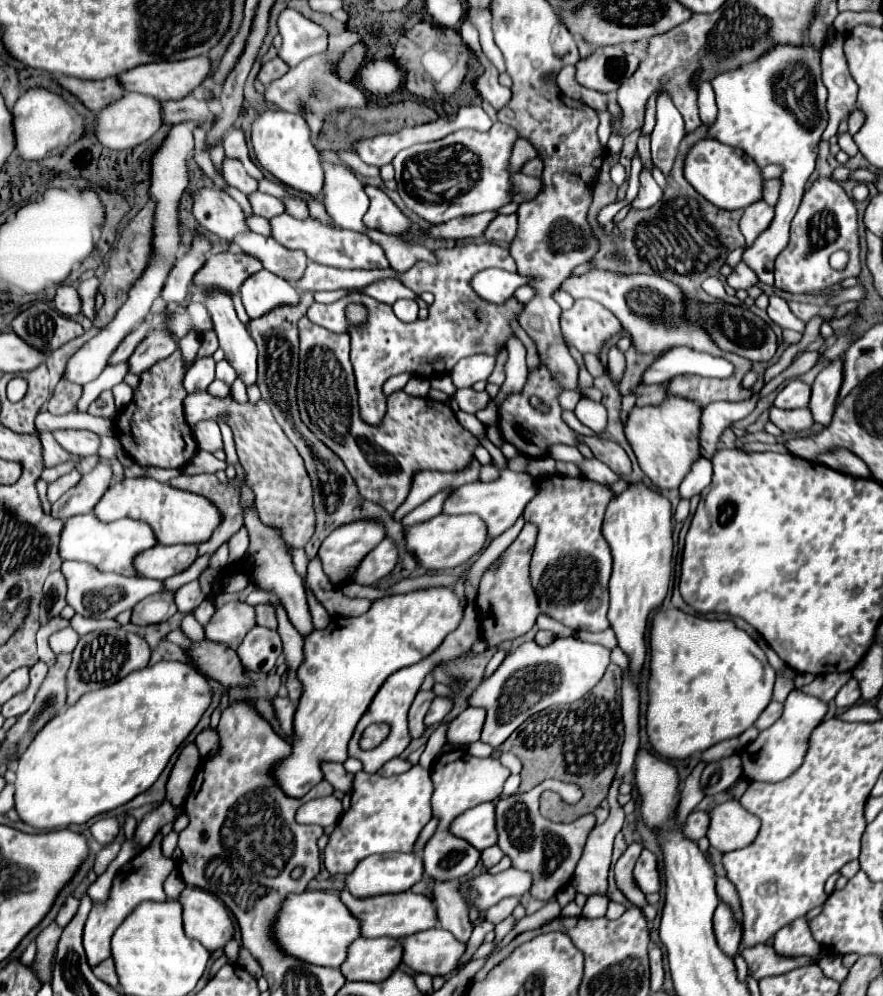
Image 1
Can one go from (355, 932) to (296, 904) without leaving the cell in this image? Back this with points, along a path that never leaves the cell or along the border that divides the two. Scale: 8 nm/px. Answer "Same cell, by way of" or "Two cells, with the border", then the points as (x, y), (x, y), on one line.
Same cell, by way of (328, 920)

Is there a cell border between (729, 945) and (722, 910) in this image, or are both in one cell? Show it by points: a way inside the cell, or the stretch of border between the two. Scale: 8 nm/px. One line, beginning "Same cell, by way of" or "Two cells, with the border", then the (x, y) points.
Same cell, by way of (722, 938)

